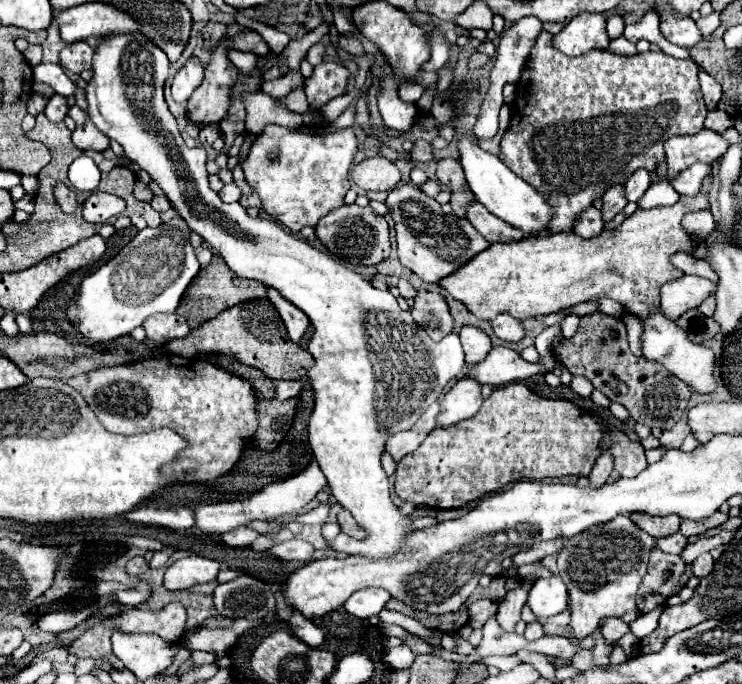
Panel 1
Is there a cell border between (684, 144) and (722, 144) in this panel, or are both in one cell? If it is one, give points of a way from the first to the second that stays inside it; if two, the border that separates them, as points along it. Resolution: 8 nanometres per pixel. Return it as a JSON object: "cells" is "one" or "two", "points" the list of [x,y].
{"cells":"one","points":[[703,143]]}

